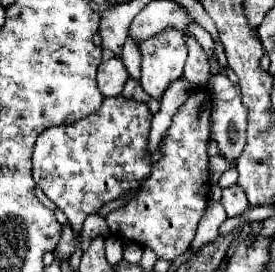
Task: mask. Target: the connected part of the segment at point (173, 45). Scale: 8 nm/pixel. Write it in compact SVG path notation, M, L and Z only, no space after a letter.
M168 28L154 34L154 38L140 42L138 46L142 52L142 88L148 96L160 100L168 84L180 78L184 72L184 62L188 56L184 35L175 28Z

